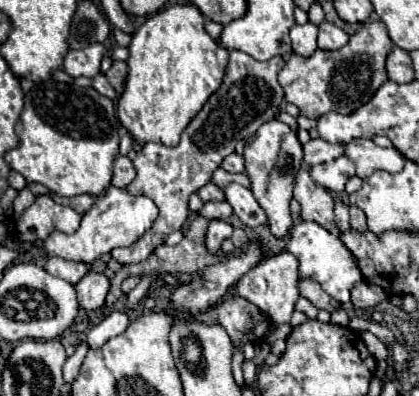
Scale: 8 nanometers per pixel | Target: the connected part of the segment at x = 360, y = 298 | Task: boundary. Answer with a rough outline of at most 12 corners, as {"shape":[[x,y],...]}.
{"shape":[[360,282],[352,288],[354,308],[368,310],[386,300],[380,286]]}

